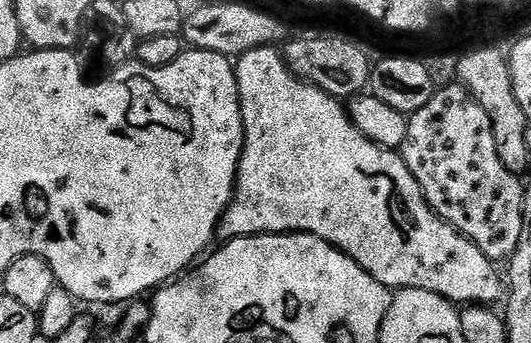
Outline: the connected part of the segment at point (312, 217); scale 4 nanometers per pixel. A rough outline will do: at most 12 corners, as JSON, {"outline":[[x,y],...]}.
{"outline":[[274,46],[217,237],[311,234],[391,291],[504,278]]}

